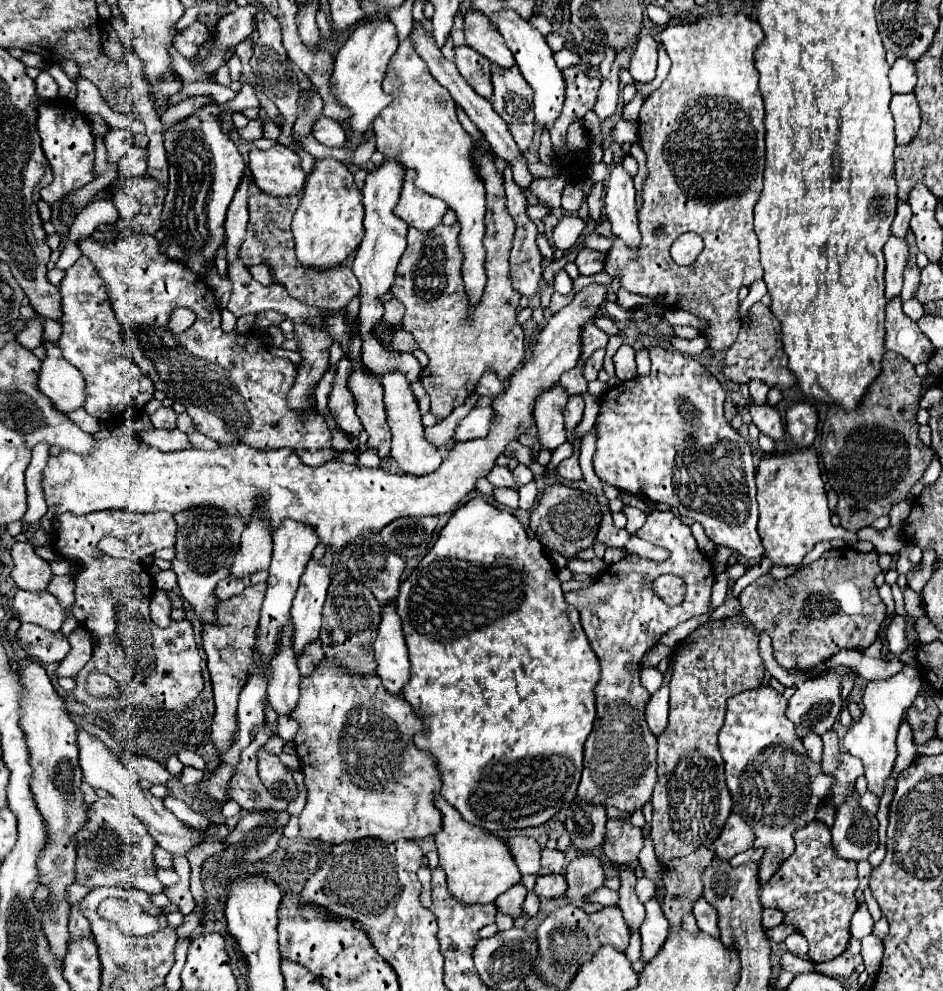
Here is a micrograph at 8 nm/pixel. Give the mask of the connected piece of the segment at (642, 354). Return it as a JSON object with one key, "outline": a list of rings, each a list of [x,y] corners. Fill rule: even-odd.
{"outline":[[[640,348],[636,352],[636,364],[638,364],[638,374],[648,374],[650,372],[650,360],[648,360],[648,350]]]}

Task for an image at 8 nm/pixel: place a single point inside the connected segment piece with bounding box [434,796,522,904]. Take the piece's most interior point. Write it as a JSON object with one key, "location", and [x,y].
{"location":[479,868]}

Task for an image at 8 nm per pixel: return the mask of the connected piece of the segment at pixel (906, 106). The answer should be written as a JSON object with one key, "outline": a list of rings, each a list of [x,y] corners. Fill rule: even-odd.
{"outline":[[[914,94],[892,96],[890,110],[896,120],[896,144],[908,146],[920,128],[920,108]]]}

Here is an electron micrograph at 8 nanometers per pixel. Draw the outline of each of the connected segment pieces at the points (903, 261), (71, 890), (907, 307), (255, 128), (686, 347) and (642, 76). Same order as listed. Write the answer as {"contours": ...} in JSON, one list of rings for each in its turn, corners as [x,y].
{"contours":[[[[890,236],[890,240],[884,246],[886,256],[886,300],[894,298],[902,290],[902,272],[910,258],[910,248],[906,238]]],[[[75,882],[67,889],[66,900],[73,905],[78,904],[88,892],[88,888]]],[[[916,298],[904,302],[902,308],[904,308],[904,314],[906,314],[908,318],[912,318],[912,320],[920,320],[920,318],[924,316],[924,306],[922,306]]],[[[260,118],[250,120],[244,128],[238,130],[238,134],[240,134],[240,138],[244,138],[244,140],[256,140],[256,138],[262,138],[262,136],[264,136],[264,122],[262,122]]],[[[672,336],[672,338],[670,338],[670,346],[672,346],[674,350],[686,354],[686,356],[698,356],[698,354],[706,352],[706,346],[708,346],[708,344],[706,344],[706,340],[704,340],[702,336],[696,336],[694,340],[682,340],[682,338],[678,338],[678,336]]],[[[646,34],[640,36],[630,58],[630,74],[636,82],[650,82],[656,76],[658,66],[658,42]]]]}

